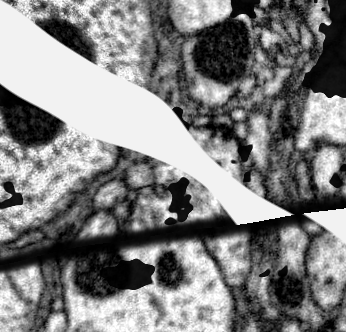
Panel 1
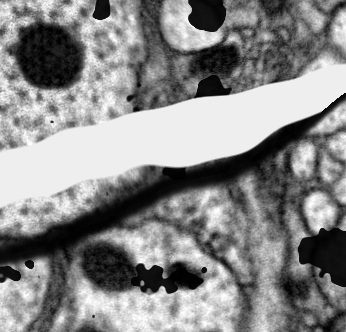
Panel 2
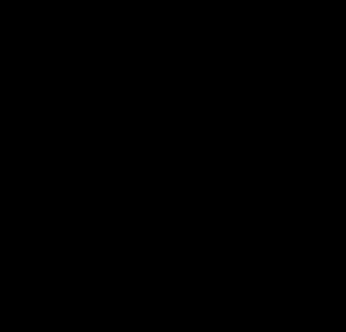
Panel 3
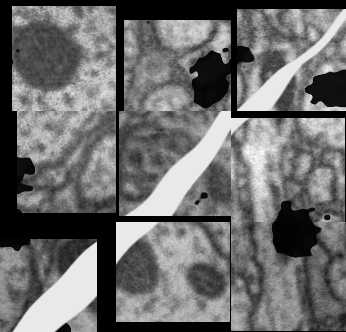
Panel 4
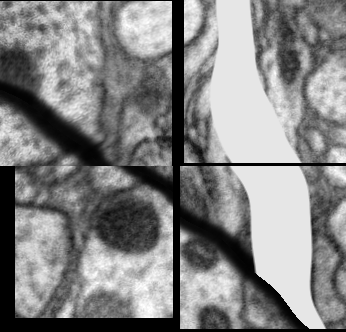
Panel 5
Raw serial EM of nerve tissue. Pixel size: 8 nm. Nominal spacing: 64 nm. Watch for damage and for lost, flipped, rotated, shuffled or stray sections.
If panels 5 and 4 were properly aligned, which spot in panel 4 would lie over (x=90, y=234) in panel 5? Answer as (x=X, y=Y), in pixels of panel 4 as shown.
(x=51, y=267)

